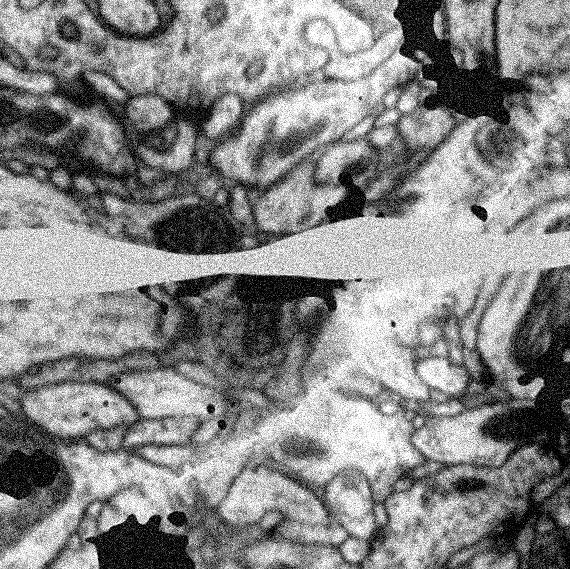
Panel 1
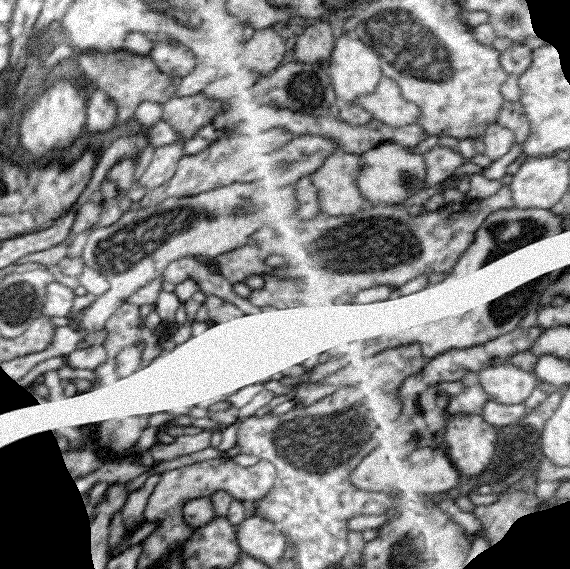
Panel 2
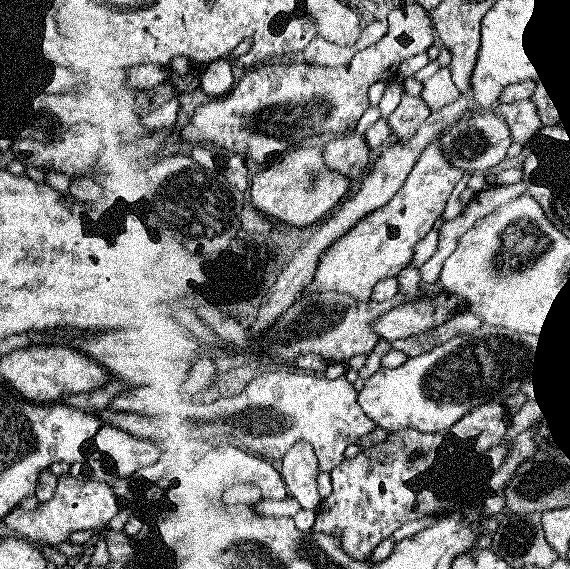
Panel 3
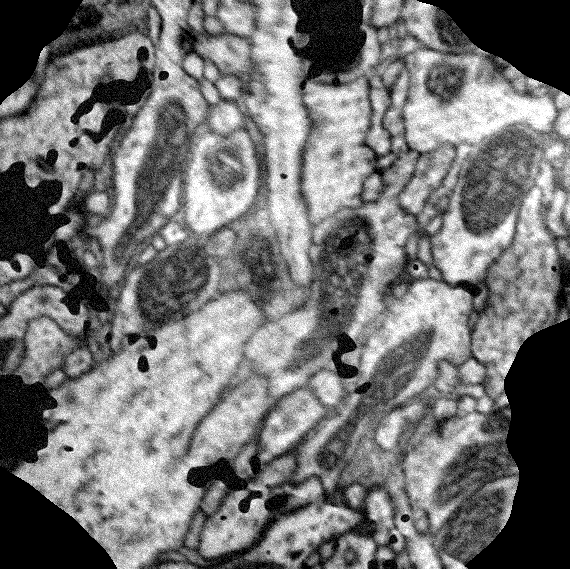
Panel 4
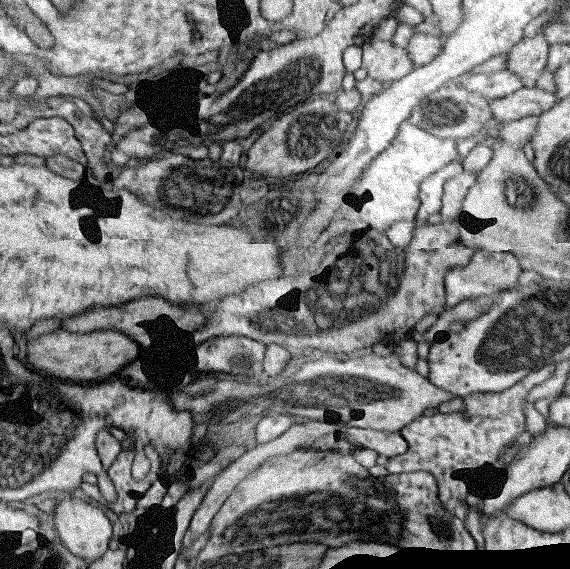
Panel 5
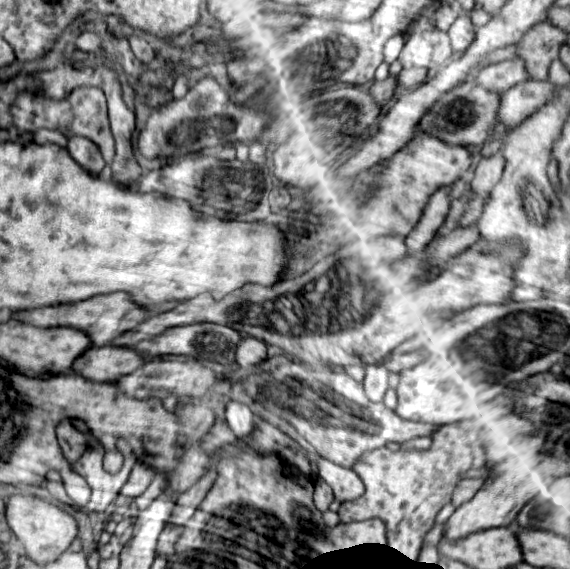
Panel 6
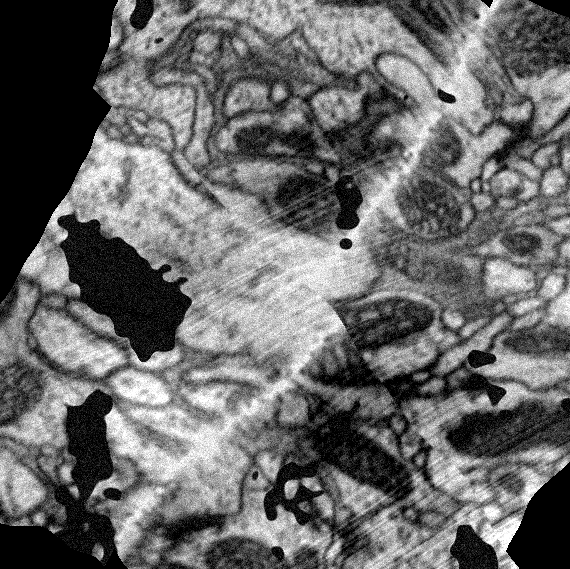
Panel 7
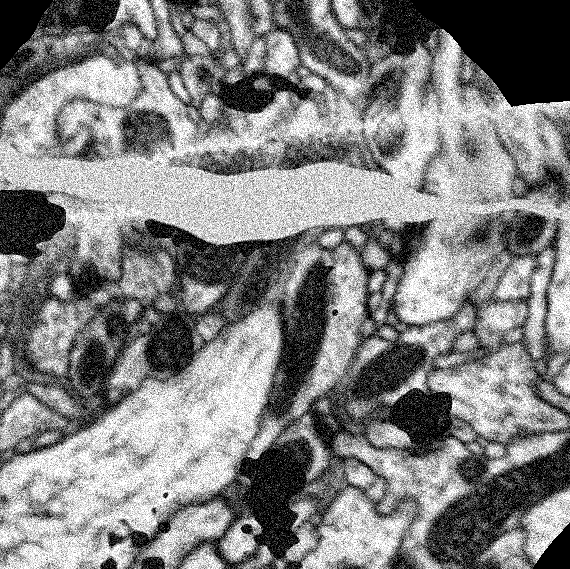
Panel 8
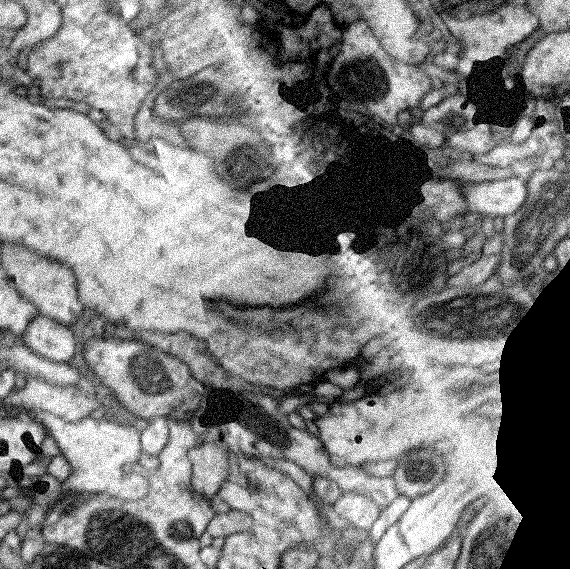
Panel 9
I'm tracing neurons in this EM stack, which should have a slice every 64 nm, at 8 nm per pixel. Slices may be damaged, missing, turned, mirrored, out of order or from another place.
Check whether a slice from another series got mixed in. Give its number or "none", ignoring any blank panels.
2

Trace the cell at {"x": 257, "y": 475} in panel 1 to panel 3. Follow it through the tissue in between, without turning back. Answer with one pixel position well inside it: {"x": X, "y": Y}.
{"x": 227, "y": 466}

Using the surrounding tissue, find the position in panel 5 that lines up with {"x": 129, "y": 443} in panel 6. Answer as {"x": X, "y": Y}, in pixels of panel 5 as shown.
{"x": 154, "y": 456}

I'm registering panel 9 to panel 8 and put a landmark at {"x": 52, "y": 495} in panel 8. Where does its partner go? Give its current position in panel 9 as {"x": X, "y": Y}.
{"x": 73, "y": 162}

